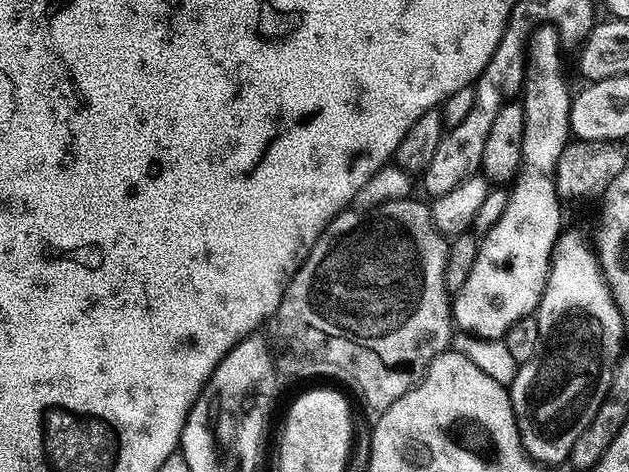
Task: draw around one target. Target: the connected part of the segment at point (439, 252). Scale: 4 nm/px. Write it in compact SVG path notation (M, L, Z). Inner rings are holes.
M415 197L393 199L388 202L390 204L388 214L407 215L407 219L403 219L403 221L411 225L413 235L415 235L417 243L421 245L423 263L425 263L427 275L429 275L427 293L423 297L421 309L411 317L409 325L405 325L401 331L397 331L395 335L391 335L389 339L407 341L405 343L405 349L425 349L423 345L441 345L441 349L437 349L437 353L435 349L431 349L431 355L429 357L436 359L441 352L448 350L448 347L445 346L445 341L451 341L453 334L453 299L447 290L447 271L441 271L441 269L447 269L449 241L441 241L441 237L437 237L437 233L433 233L433 229L431 229L432 225L429 225L431 208L426 202L418 203ZM411 215L415 215L415 223L411 223ZM415 345L419 345L419 347L415 347Z

